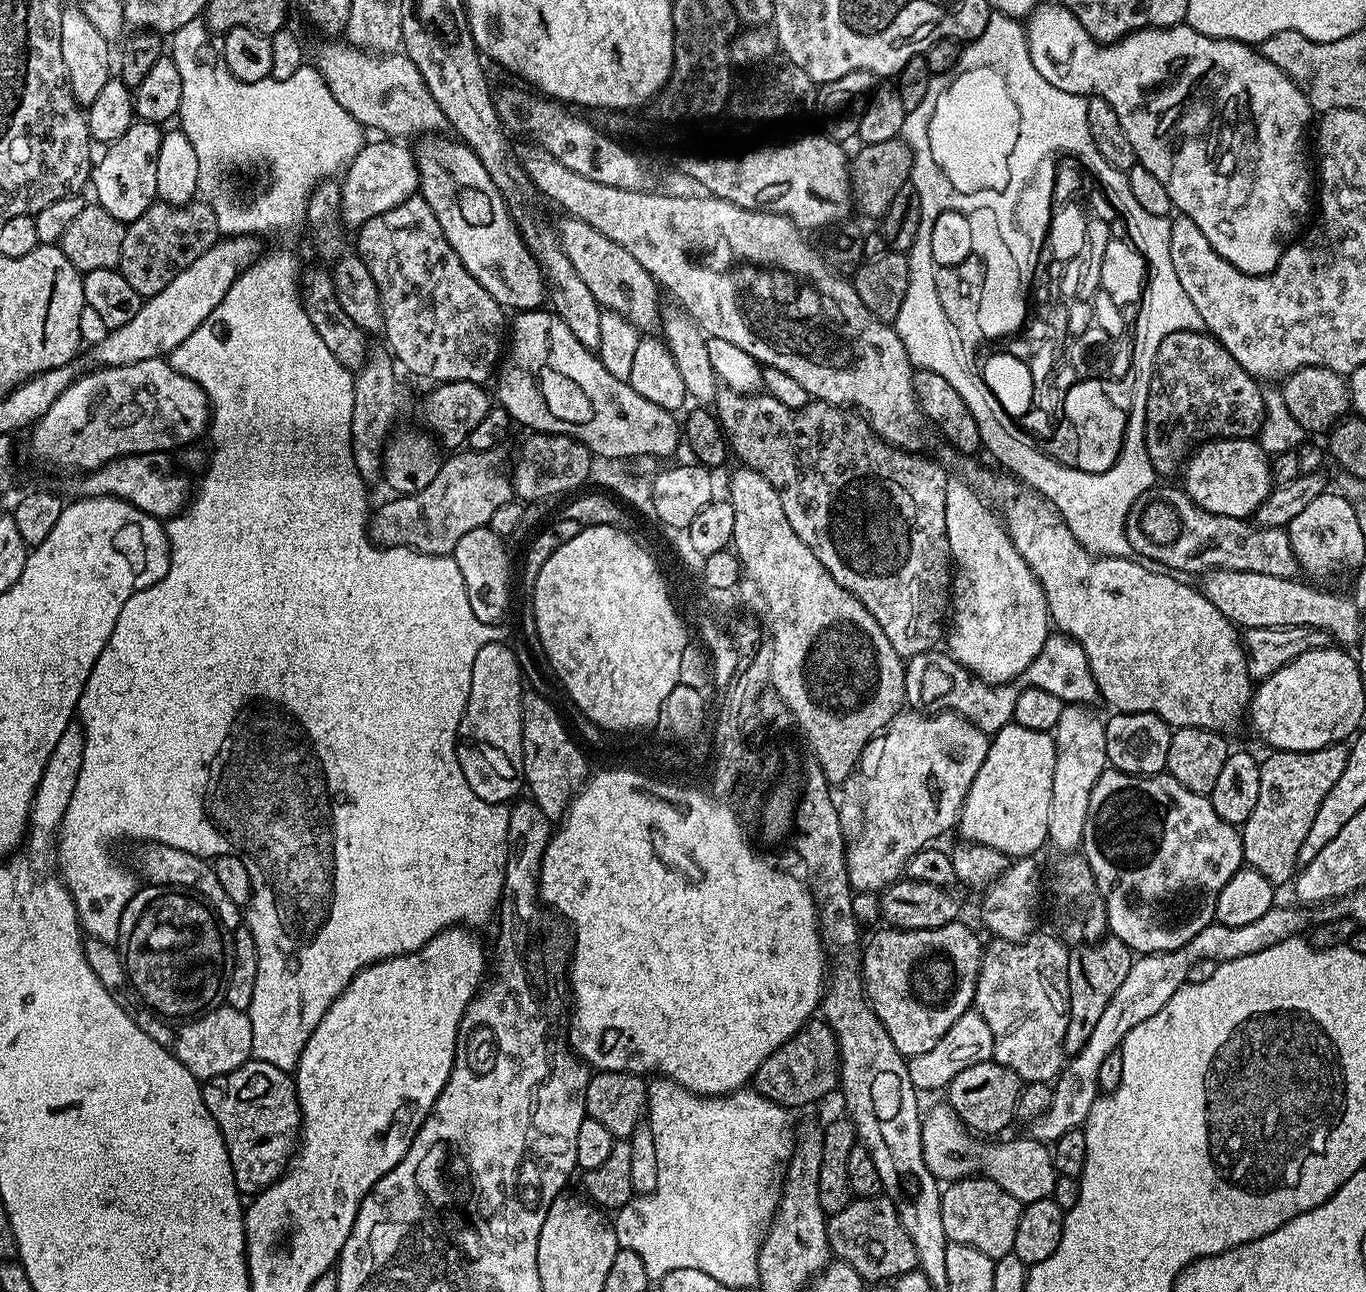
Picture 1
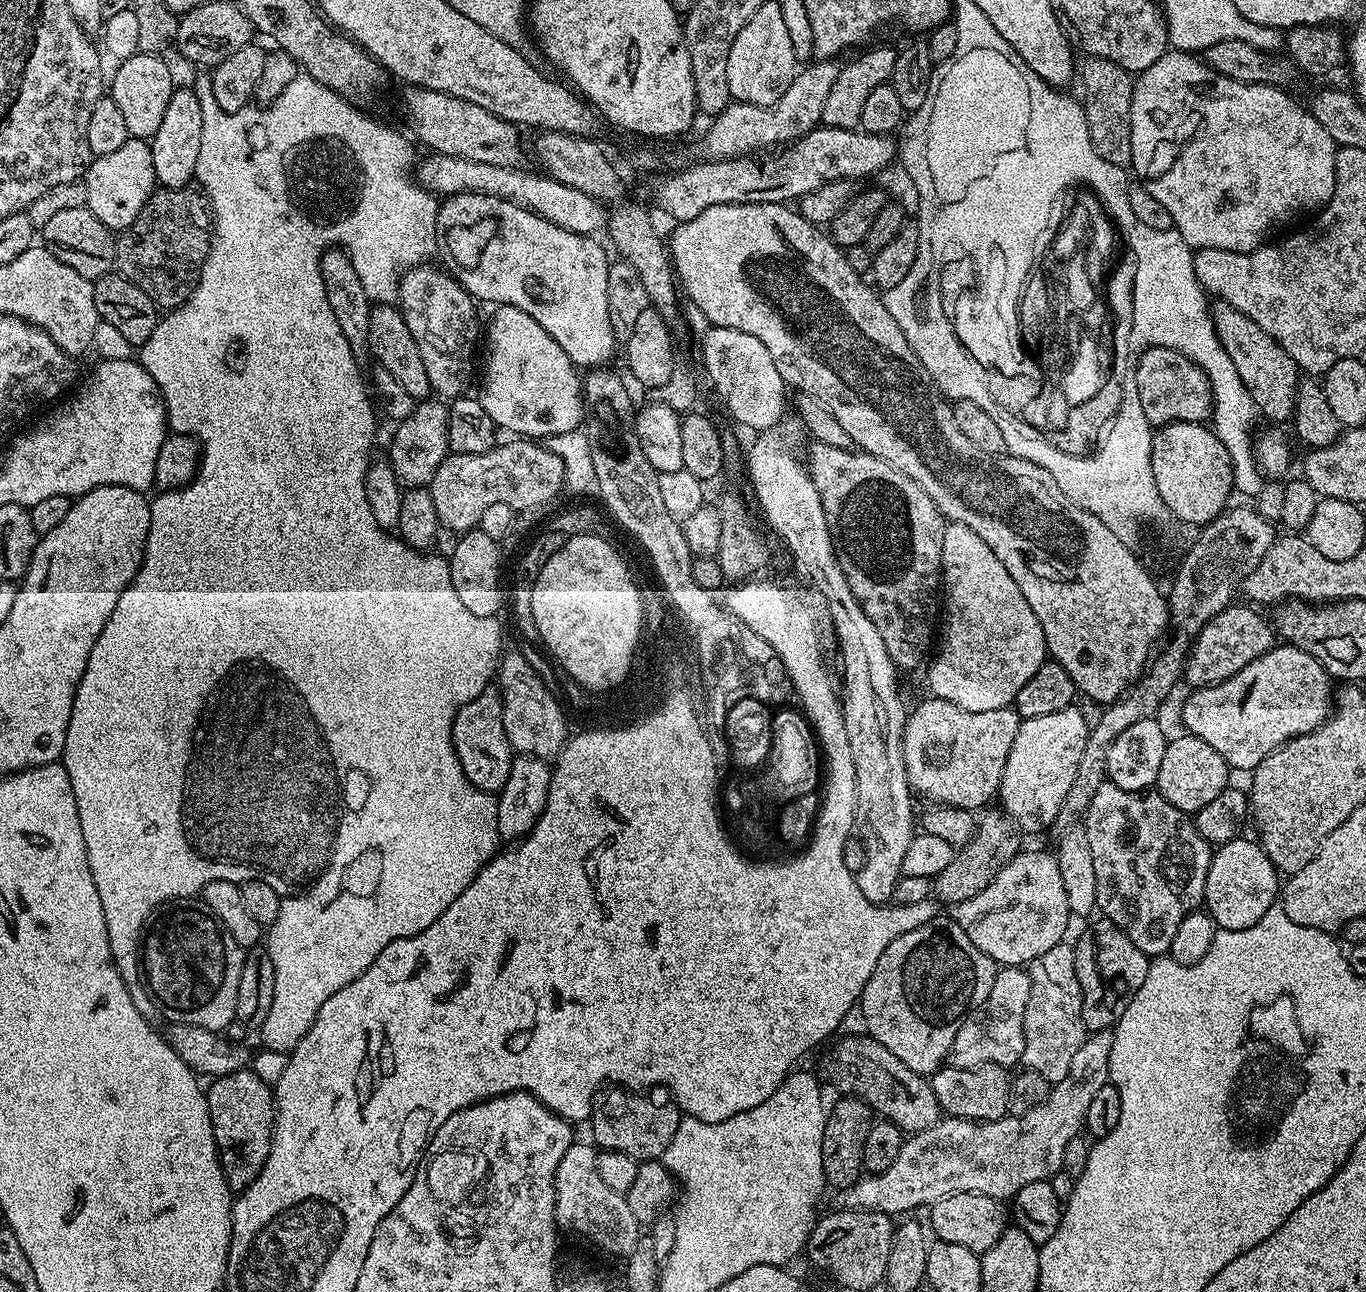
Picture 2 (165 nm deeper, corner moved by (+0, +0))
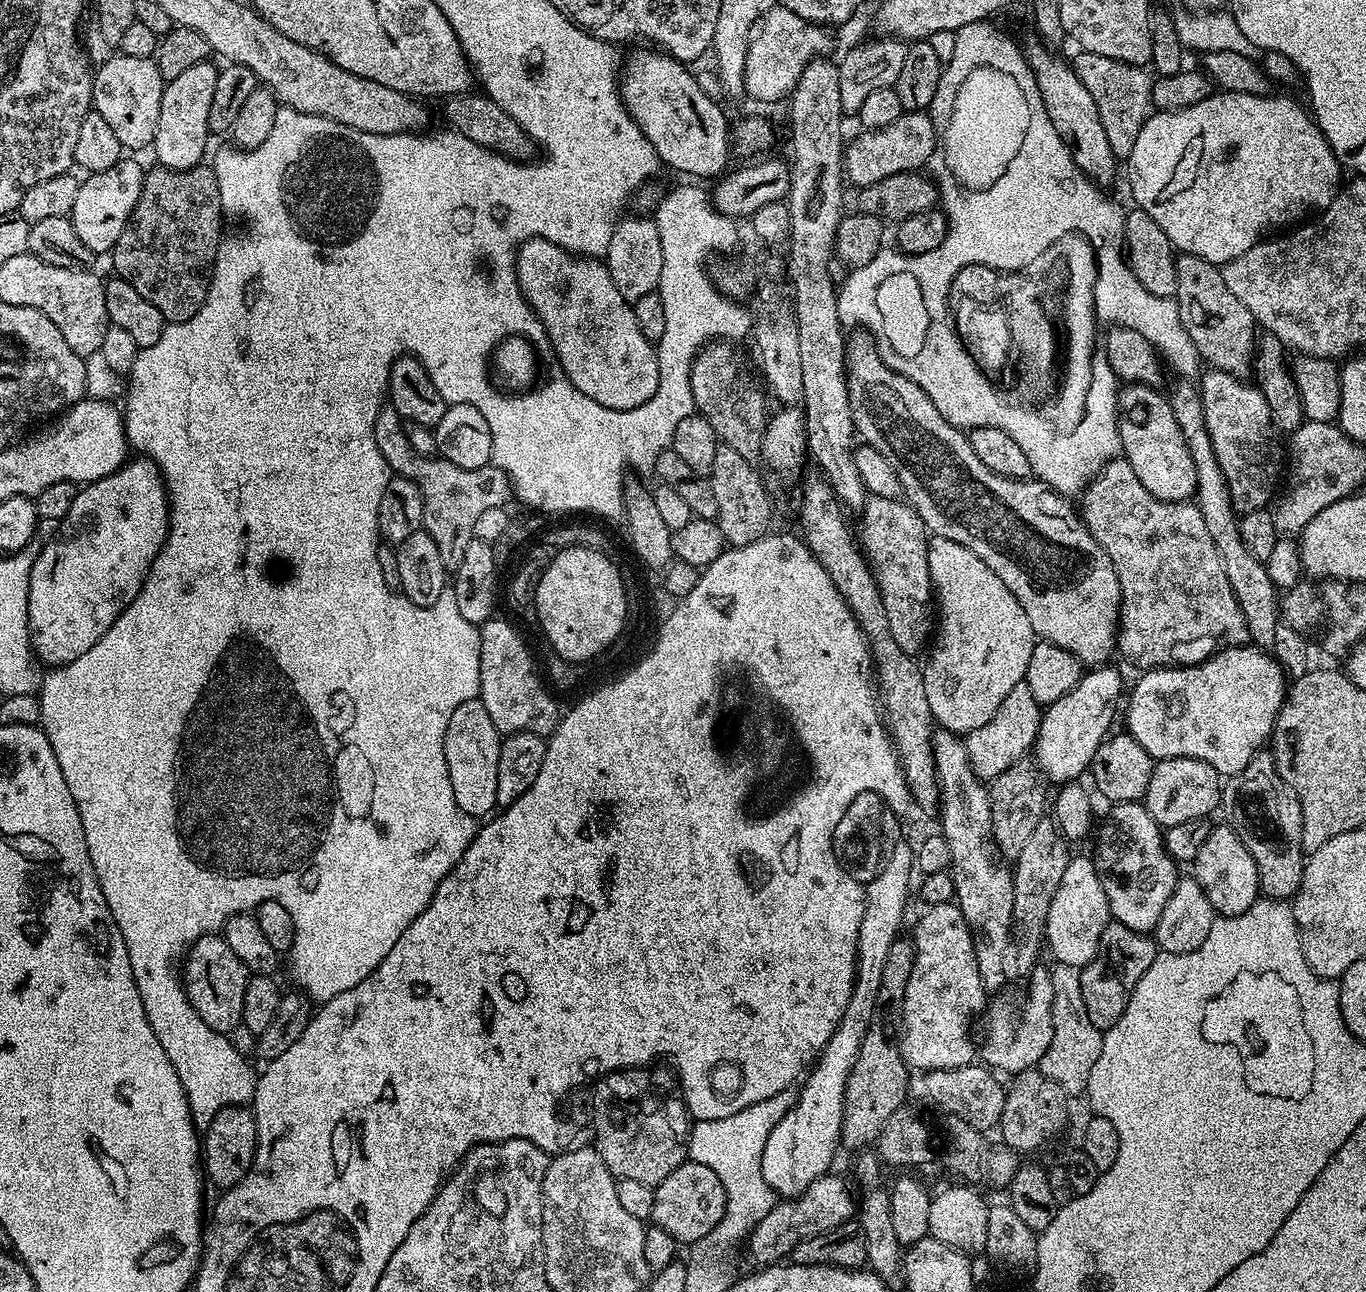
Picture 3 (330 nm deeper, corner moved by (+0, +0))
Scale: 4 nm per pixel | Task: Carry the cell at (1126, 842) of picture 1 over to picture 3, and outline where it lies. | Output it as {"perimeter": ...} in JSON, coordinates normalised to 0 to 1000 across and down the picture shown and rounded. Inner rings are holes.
{"perimeter":[[[837,622],[814,622],[812,626],[811,632],[809,633],[808,639],[802,647],[802,659],[801,659],[804,680],[807,683],[807,689],[810,689],[811,708],[818,715],[827,717],[827,720],[840,723],[846,719],[848,711],[851,711],[851,704],[854,698],[857,698],[857,692],[859,690],[862,680],[862,676],[861,676],[862,669],[857,664],[854,658],[849,638],[845,636],[845,633],[842,633]]]}

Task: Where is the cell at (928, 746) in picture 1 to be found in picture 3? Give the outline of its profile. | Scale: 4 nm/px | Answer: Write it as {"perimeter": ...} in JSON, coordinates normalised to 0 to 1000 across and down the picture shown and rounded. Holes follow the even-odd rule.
{"perimeter":[[[751,529],[742,531],[736,540],[734,540],[734,546],[728,553],[722,562],[716,562],[716,565],[708,567],[705,570],[706,577],[710,587],[710,593],[717,604],[725,605],[734,596],[739,596],[745,589],[750,587],[756,581],[758,569],[761,564],[763,546],[757,543],[757,537],[754,537],[754,531]]]}

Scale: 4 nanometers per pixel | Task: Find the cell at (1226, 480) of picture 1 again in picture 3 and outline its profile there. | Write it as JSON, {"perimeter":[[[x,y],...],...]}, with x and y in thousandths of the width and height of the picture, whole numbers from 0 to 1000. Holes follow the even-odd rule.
{"perimeter":[[[828,296],[819,301],[817,326],[820,334],[820,349],[822,355],[826,357],[827,364],[833,367],[833,373],[836,373],[836,376],[839,376],[845,385],[872,388],[877,381],[874,357],[862,326],[859,324],[856,307],[852,303],[846,303],[849,302]]]}

